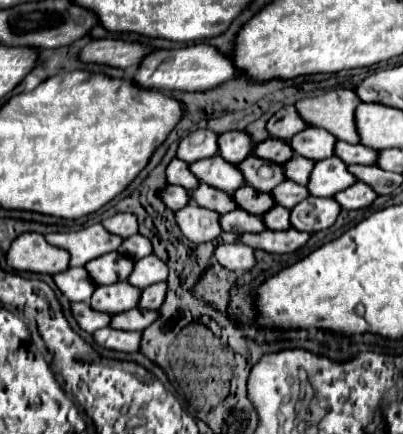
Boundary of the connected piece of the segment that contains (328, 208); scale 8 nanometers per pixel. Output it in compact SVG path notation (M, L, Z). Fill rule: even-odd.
M309 196L291 210L291 226L303 232L317 232L335 224L341 208L333 198Z

